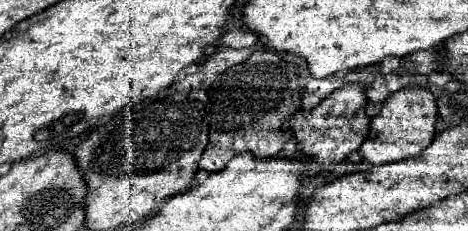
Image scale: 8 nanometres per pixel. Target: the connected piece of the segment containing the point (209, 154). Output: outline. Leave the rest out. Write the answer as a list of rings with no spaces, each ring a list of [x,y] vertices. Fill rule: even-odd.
[[[255,51],[247,61],[217,75],[207,89],[207,97],[209,145],[199,161],[199,171],[215,173],[223,169],[229,159],[247,151],[251,151],[255,159],[275,157],[291,137],[289,131],[281,131],[283,121],[301,107],[297,67],[281,61],[271,51]]]

